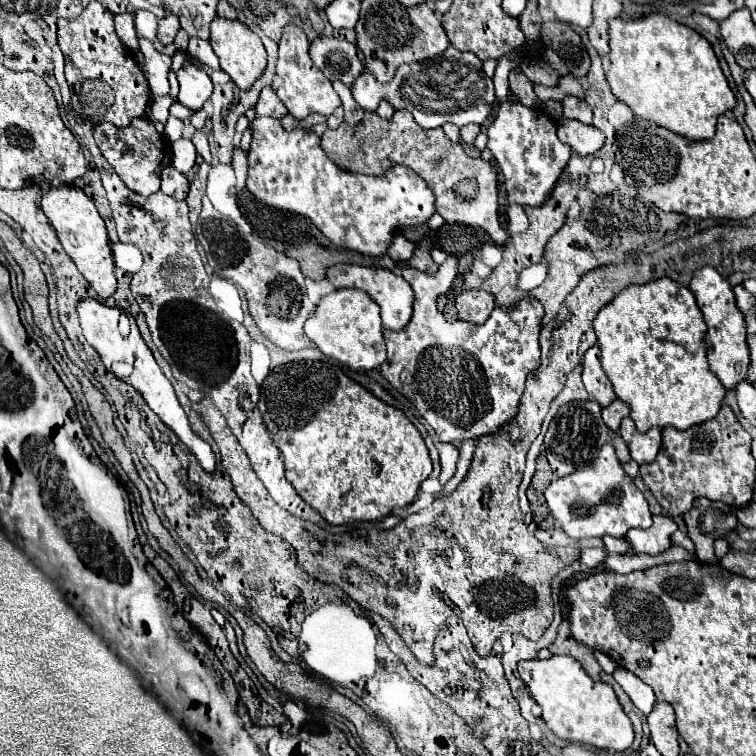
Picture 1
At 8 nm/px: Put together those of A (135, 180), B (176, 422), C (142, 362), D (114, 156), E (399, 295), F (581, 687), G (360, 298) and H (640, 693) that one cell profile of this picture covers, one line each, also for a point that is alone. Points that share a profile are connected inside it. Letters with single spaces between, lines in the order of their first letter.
A D
B C
E
F
G
H

